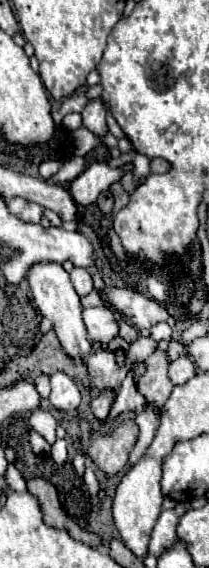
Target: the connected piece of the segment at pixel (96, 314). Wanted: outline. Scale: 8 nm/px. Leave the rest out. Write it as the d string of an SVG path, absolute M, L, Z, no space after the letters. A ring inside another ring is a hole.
M84 308L82 310L88 336L100 344L108 344L118 338L118 320L108 308Z

